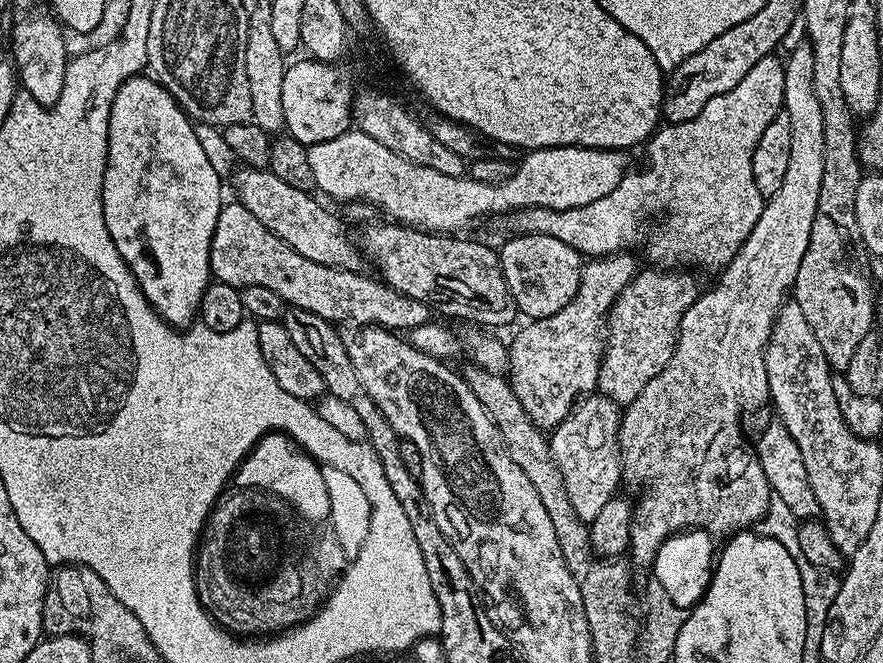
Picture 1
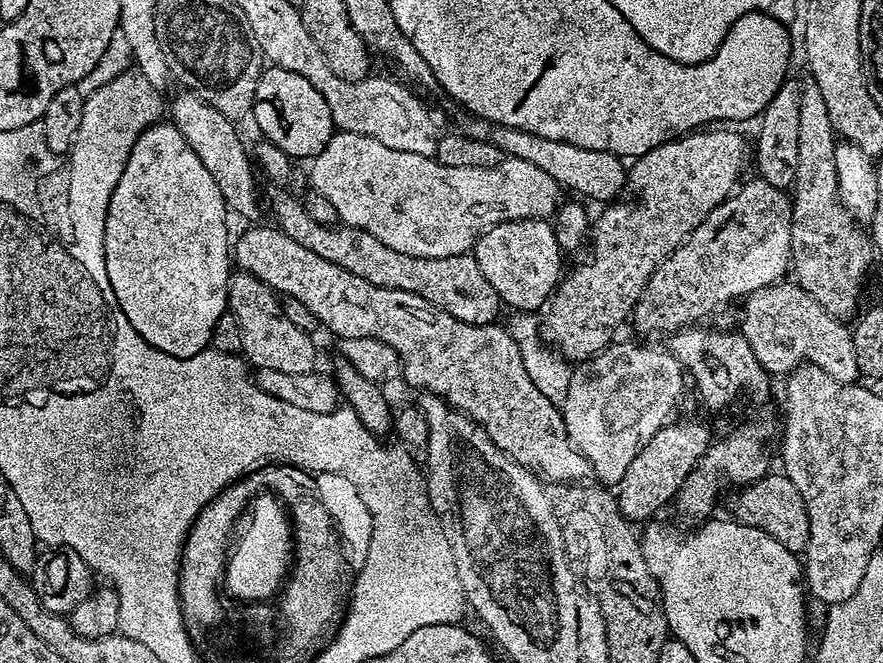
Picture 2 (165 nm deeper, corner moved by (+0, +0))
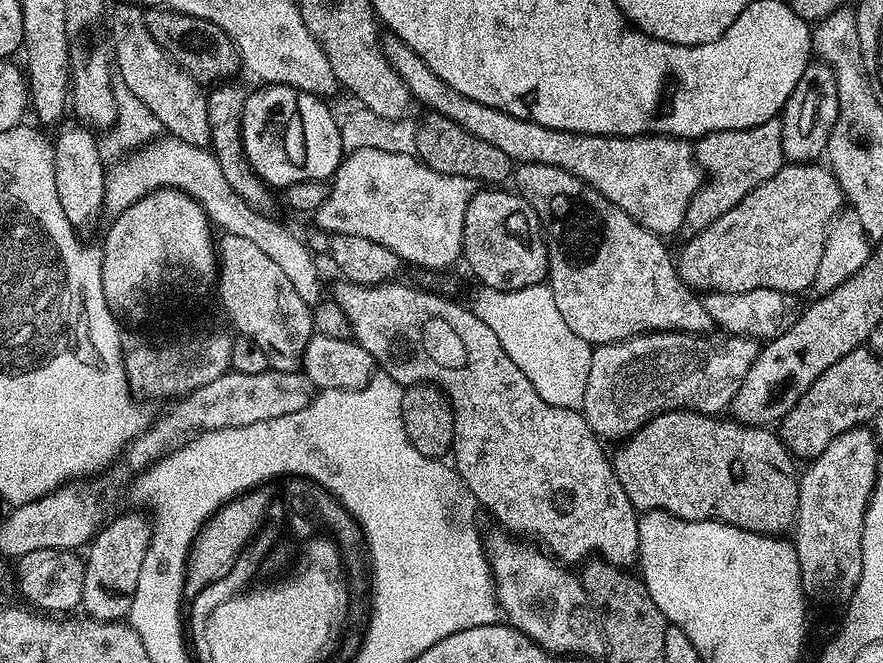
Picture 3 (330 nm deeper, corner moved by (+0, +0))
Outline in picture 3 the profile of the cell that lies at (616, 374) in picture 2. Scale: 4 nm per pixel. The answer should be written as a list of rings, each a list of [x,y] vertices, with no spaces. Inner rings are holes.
[[[645,332],[629,340],[593,347],[590,378],[586,382],[586,398],[582,409],[586,422],[597,437],[627,438],[648,420],[664,412],[687,410],[705,414],[720,414],[731,405],[734,394],[750,370],[761,345],[751,338],[731,334],[697,334],[694,332]]]

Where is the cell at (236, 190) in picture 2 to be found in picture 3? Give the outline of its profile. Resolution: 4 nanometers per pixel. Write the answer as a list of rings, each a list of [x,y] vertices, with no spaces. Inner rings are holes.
[[[120,4],[112,12],[110,52],[114,57],[119,79],[124,80],[126,86],[142,100],[169,135],[178,137],[188,145],[207,147],[211,140],[205,89],[201,81],[184,71],[166,49],[154,42],[154,34],[150,34],[150,26],[146,26],[144,13],[143,7],[135,8],[132,4]]]

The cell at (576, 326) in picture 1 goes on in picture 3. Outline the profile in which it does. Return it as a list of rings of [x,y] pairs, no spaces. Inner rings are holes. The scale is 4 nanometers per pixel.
[[[776,118],[753,128],[722,130],[721,132],[712,132],[708,136],[699,137],[695,141],[694,151],[696,163],[699,164],[701,173],[706,179],[701,183],[700,189],[696,191],[690,206],[686,210],[683,231],[688,232],[688,234],[706,230],[706,226],[710,226],[710,222],[722,218],[722,214],[726,214],[726,210],[730,210],[735,204],[742,202],[742,198],[746,198],[746,194],[750,194],[750,190],[754,190],[762,181],[774,178],[774,174],[778,174],[778,170],[783,168],[786,163],[782,154],[782,126],[779,119]]]

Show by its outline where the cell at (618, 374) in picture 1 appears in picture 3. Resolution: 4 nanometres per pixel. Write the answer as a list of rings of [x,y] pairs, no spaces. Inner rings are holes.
[[[820,162],[810,164],[785,163],[774,174],[774,178],[764,180],[742,202],[738,202],[722,218],[710,222],[706,230],[695,233],[684,249],[678,252],[678,271],[689,288],[700,294],[713,292],[745,292],[769,288],[793,294],[809,291],[815,282],[818,264],[822,260],[826,246],[828,227],[841,215],[840,207],[846,201],[840,183],[831,168]]]

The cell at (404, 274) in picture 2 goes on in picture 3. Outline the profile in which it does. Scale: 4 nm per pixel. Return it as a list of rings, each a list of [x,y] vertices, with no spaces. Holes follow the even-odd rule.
[[[236,82],[217,83],[209,87],[206,92],[207,117],[210,122],[210,151],[215,156],[218,166],[222,166],[222,175],[226,177],[230,190],[234,190],[234,194],[238,194],[238,198],[246,201],[251,208],[264,210],[267,209],[270,188],[250,166],[242,134],[242,118],[244,117],[244,104],[248,101],[248,92],[232,83]]]

